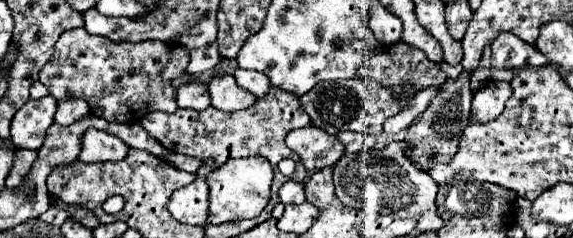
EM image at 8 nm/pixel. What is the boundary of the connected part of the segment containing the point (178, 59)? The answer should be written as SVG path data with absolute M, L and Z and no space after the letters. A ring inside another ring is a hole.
M172 45L172 59L170 59L168 67L164 67L162 75L164 75L166 79L170 79L170 81L174 81L176 77L184 75L186 65L188 65L188 59L190 59L190 57L188 57L186 47L182 47L182 45Z

